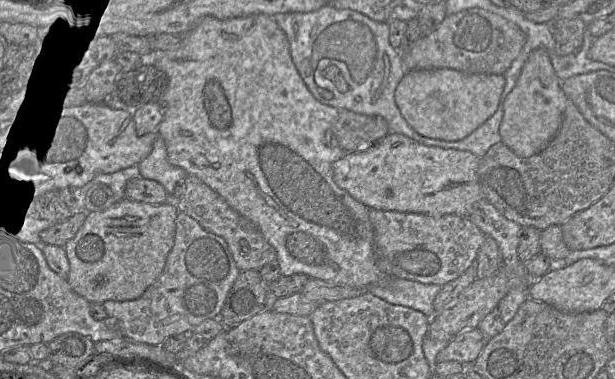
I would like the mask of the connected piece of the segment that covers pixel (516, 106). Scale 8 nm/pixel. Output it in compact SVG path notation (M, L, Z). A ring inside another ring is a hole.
M543 48L533 50L515 87L504 101L504 114L500 125L502 142L520 157L530 157L539 153L557 134L567 101L548 52Z

